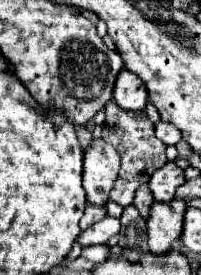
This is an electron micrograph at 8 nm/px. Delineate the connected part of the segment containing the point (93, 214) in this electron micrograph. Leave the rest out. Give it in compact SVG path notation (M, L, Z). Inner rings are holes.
M86 205L84 217L80 219L80 229L90 227L92 223L96 223L96 221L100 221L104 217L106 217L106 205L102 205L102 207L90 207L90 205Z

